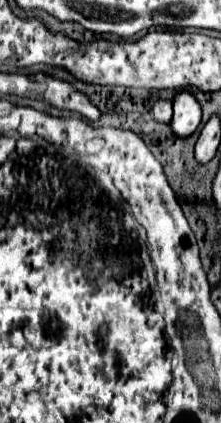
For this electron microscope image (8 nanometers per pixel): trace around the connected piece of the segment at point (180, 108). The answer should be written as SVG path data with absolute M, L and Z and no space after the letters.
M179 90L173 98L173 118L171 128L177 136L191 136L201 124L201 104L191 90Z

